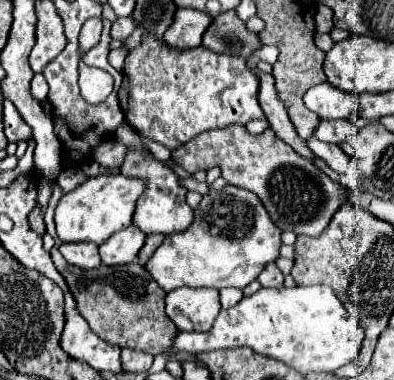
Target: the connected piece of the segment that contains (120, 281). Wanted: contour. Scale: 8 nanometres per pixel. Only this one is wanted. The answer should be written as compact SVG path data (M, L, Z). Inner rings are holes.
M52 248L50 254L78 304L78 312L82 314L82 318L88 322L90 330L96 336L114 346L120 348L132 346L152 356L162 354L166 346L170 346L178 328L166 316L164 310L166 292L156 284L154 278L150 278L144 266L132 262L124 266L100 266L98 270L78 270L76 266L70 266L64 260L58 248Z

